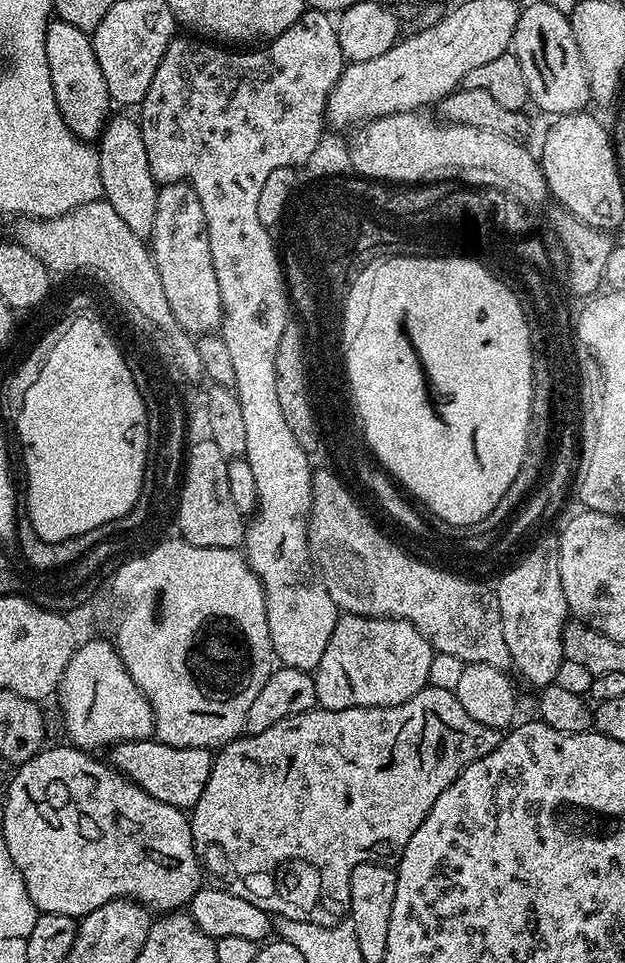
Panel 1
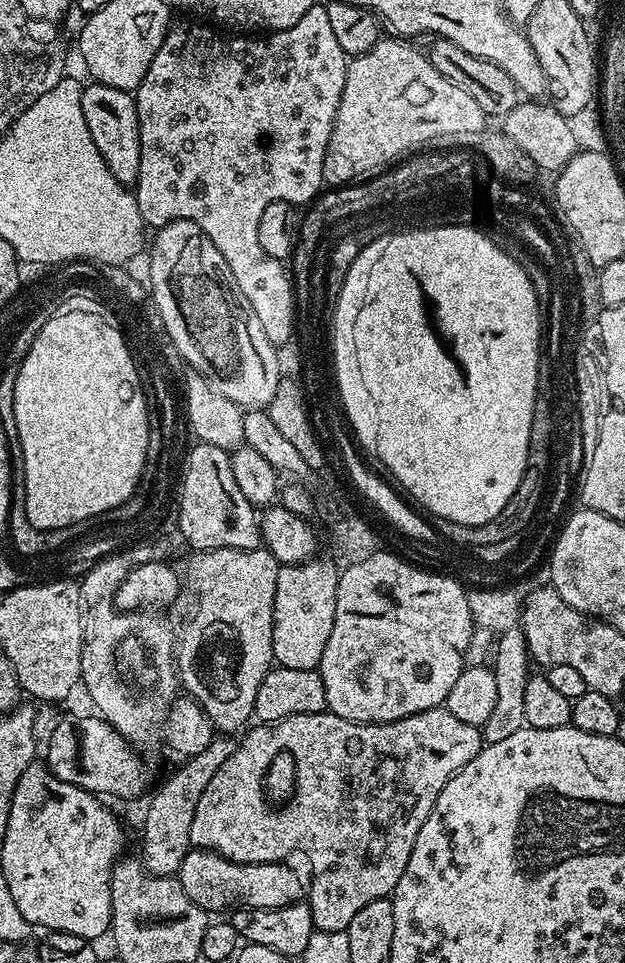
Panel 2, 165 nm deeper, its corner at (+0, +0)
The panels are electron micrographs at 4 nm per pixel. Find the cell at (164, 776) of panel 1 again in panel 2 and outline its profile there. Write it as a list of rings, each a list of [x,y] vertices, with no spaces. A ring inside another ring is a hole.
[[[99,714],[91,715],[64,716],[53,726],[48,736],[48,769],[62,778],[62,782],[70,782],[87,792],[109,792],[120,800],[142,795],[152,784],[147,762],[121,732],[114,730],[114,726],[107,724]]]

